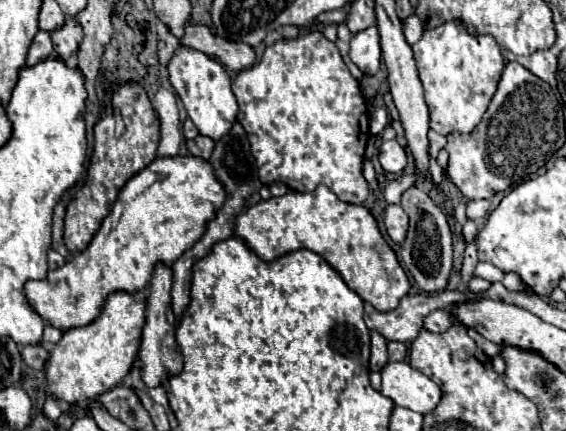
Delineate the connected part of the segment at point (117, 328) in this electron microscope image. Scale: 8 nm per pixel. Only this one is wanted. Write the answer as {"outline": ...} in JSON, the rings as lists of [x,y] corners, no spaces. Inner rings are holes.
{"outline":[[[112,293],[102,315],[84,327],[72,327],[62,333],[62,339],[52,349],[46,363],[46,393],[64,403],[86,403],[112,387],[132,369],[138,353],[138,339],[146,323],[144,303],[138,303],[130,293]]]}

